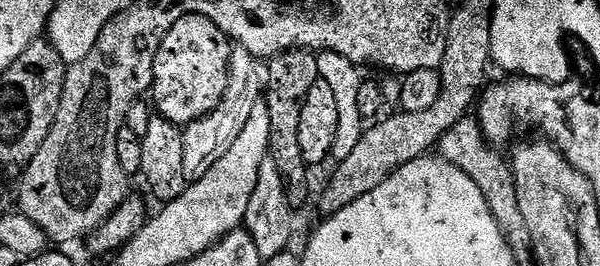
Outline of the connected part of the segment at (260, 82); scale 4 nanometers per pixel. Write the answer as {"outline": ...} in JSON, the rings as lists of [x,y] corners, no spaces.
{"outline":[[[240,49],[234,50],[229,56],[229,79],[225,83],[225,92],[219,105],[210,115],[204,115],[199,121],[188,124],[183,131],[183,177],[186,184],[199,181],[203,173],[210,171],[223,156],[227,149],[235,145],[239,133],[247,125],[251,117],[251,109],[262,98],[267,82],[267,67],[262,60],[251,53]]]}

